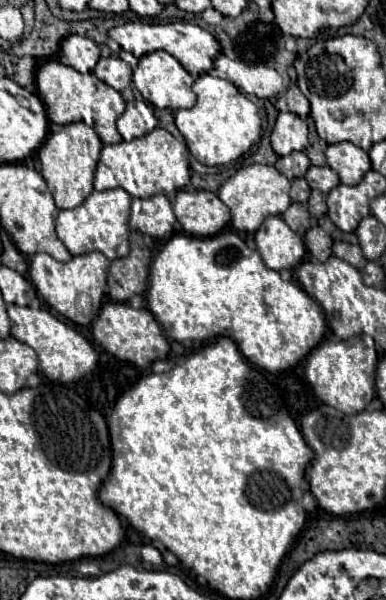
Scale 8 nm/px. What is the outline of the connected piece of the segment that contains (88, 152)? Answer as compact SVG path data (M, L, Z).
M83 121L69 123L63 127L53 127L53 133L45 139L43 147L39 149L39 163L43 179L47 181L49 191L53 193L55 205L59 209L73 209L83 203L83 199L93 191L93 173L101 153L101 139L93 131L93 127L85 125Z

